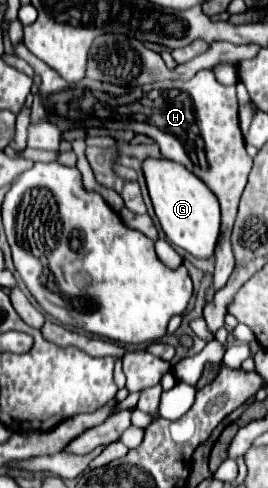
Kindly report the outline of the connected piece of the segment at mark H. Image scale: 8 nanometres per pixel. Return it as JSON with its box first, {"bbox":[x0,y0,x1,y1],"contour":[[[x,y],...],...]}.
{"bbox":[17,44,251,302],"contour":[[[17,44],[17,56],[23,58],[35,74],[41,78],[39,90],[33,94],[33,108],[31,108],[31,122],[33,120],[49,120],[51,124],[57,124],[57,128],[91,128],[91,126],[103,126],[109,130],[131,130],[137,134],[147,134],[151,136],[159,148],[161,156],[175,160],[189,168],[193,174],[197,174],[209,190],[217,196],[221,204],[221,232],[215,248],[215,272],[213,272],[213,284],[205,292],[205,300],[211,302],[215,292],[225,286],[229,280],[235,260],[233,260],[233,250],[229,244],[229,232],[233,228],[233,220],[237,214],[237,204],[239,196],[247,184],[247,176],[251,172],[251,156],[245,152],[245,140],[239,128],[239,118],[237,118],[237,96],[235,96],[235,86],[223,86],[217,82],[215,74],[211,70],[199,70],[191,80],[165,80],[157,84],[145,84],[145,86],[135,86],[135,88],[121,88],[113,84],[103,84],[95,80],[79,80],[79,82],[67,82],[63,80],[53,68],[49,68],[45,62],[41,62],[37,56],[33,56],[25,44]]]}

